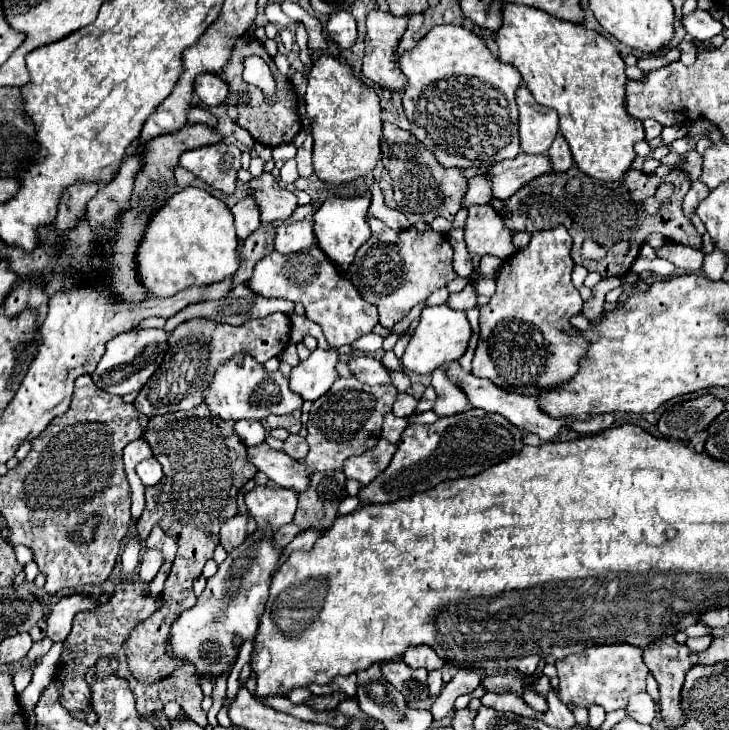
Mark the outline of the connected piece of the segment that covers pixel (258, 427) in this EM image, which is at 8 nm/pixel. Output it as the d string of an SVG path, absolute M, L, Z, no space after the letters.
M236 422L234 430L236 430L236 434L240 436L240 440L246 446L260 446L260 444L264 444L266 430L264 430L262 422Z

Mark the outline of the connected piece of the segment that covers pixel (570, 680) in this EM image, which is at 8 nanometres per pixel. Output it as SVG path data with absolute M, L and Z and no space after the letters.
M618 642L618 644L602 644L590 646L580 654L570 654L568 658L556 660L558 678L560 678L560 698L568 708L588 708L592 704L602 706L606 712L614 712L618 708L628 706L628 698L636 692L646 690L646 676L650 670L644 666L642 648Z

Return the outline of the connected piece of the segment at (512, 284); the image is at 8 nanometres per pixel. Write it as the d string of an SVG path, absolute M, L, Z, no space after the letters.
M558 224L550 230L536 230L530 244L504 262L494 296L486 306L480 306L480 324L484 320L486 326L480 326L480 340L472 360L474 376L524 396L554 390L576 376L590 344L582 336L570 336L574 328L570 318L582 314L584 306L570 278L574 268L570 250L572 236Z

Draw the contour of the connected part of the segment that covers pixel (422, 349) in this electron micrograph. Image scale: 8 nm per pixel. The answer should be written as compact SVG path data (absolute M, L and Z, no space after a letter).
M448 304L426 306L422 310L420 322L418 322L418 326L416 326L406 350L404 350L402 364L404 364L406 370L418 372L418 374L428 374L442 364L448 364L452 360L460 360L460 356L466 350L470 334L472 334L472 330L470 330L466 312L452 310Z

